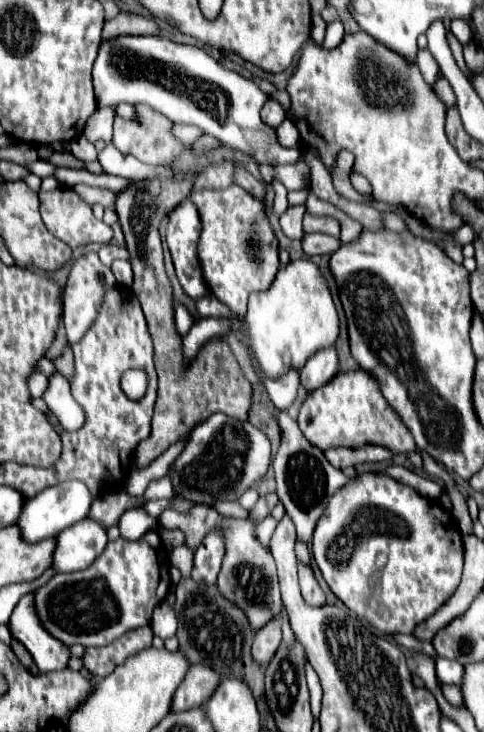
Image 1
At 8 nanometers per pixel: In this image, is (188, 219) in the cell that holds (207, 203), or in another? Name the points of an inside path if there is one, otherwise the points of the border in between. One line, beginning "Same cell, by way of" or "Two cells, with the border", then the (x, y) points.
Two cells, with the border (190, 197), (201, 215), (202, 230), (197, 256), (199, 257), (199, 264), (211, 294)

